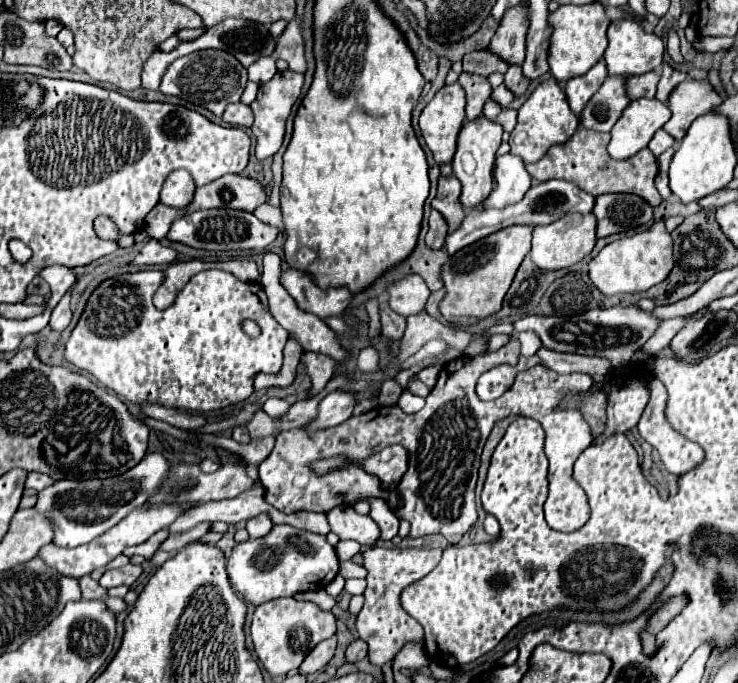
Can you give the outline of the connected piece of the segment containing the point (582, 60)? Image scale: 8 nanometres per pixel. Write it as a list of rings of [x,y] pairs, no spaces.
[[[599,3],[589,5],[561,5],[551,13],[549,23],[553,25],[551,45],[549,45],[549,67],[557,81],[569,81],[573,77],[585,75],[605,53],[607,49],[607,27],[609,17]]]

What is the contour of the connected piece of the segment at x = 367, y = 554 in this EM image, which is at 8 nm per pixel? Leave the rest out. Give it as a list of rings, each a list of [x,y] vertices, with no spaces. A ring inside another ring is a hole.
[[[371,547],[361,555],[363,555],[363,567],[367,569],[367,589],[365,589],[365,605],[357,617],[357,631],[359,631],[359,637],[369,645],[369,661],[377,667],[383,667],[387,663],[393,663],[395,655],[407,643],[423,641],[421,625],[403,613],[399,603],[399,593],[403,591],[403,587],[421,579],[423,575],[427,575],[431,569],[437,567],[437,563],[441,561],[443,549],[441,547],[437,549]]]

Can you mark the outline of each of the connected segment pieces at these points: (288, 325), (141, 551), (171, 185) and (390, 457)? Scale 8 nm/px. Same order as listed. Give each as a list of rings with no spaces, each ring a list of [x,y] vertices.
[[[267,252],[263,258],[263,272],[261,274],[260,285],[263,287],[268,299],[268,308],[271,311],[271,315],[277,319],[277,323],[281,327],[287,329],[289,337],[293,337],[301,347],[303,351],[315,351],[315,353],[323,353],[323,355],[329,355],[337,361],[347,361],[351,357],[351,351],[347,351],[337,335],[333,333],[333,329],[329,329],[327,325],[323,325],[323,321],[311,313],[305,313],[297,307],[297,303],[288,294],[286,289],[281,285],[281,263],[282,259],[279,255],[273,252]]]
[[[165,529],[165,531],[157,531],[153,537],[149,537],[145,543],[141,543],[141,545],[135,545],[135,547],[129,547],[129,549],[125,549],[123,553],[127,555],[127,557],[131,557],[131,555],[143,555],[145,559],[149,559],[155,551],[157,551],[157,547],[167,539],[167,535],[169,535],[169,531]]]
[[[175,171],[167,177],[163,185],[161,203],[171,205],[171,207],[185,207],[195,189],[193,179],[187,171]]]
[[[401,445],[385,447],[381,453],[369,457],[363,465],[369,473],[377,475],[385,487],[389,487],[407,471],[407,451]]]

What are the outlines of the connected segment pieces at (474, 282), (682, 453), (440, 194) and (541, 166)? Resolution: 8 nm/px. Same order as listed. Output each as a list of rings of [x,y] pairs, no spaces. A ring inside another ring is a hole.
[[[505,227],[489,237],[483,237],[469,247],[459,249],[441,269],[441,279],[445,285],[445,297],[439,303],[439,311],[447,321],[475,317],[485,319],[501,309],[503,297],[513,283],[513,275],[521,265],[523,257],[531,249],[533,227]]]
[[[649,373],[645,375],[645,385],[647,385],[647,389],[649,389],[649,403],[647,403],[645,413],[643,413],[643,417],[640,418],[637,425],[638,432],[641,433],[641,437],[643,437],[647,443],[651,443],[651,445],[659,451],[661,461],[663,461],[663,465],[667,467],[667,471],[671,471],[671,473],[675,473],[675,475],[683,475],[683,471],[689,471],[689,469],[693,469],[697,463],[701,463],[703,451],[701,451],[701,447],[699,447],[697,443],[693,443],[693,441],[689,441],[689,439],[685,439],[685,437],[679,437],[679,433],[669,427],[669,423],[667,423],[667,419],[665,419],[665,415],[663,415],[665,401],[667,401],[665,385],[663,385],[655,375],[649,375]]]
[[[455,175],[441,177],[437,187],[437,197],[431,201],[431,205],[445,217],[449,225],[447,235],[451,235],[465,219],[465,207],[461,205],[459,197],[461,197],[461,181]]]
[[[579,127],[567,143],[553,145],[543,159],[527,165],[527,171],[537,181],[549,181],[549,179],[571,181],[583,191],[591,193],[593,197],[603,193],[635,193],[639,197],[645,197],[653,207],[657,207],[661,203],[661,195],[655,187],[655,175],[657,175],[655,155],[649,149],[643,149],[637,155],[633,155],[633,159],[627,161],[611,159],[607,153],[609,139],[611,139],[609,133],[599,133],[593,129]]]

